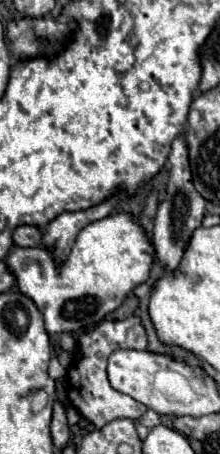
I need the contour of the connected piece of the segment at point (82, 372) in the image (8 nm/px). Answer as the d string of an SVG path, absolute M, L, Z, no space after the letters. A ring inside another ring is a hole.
M129 316L125 320L105 320L97 328L93 328L91 332L85 332L79 338L79 358L75 358L67 370L69 400L83 414L83 418L93 422L97 428L103 428L105 424L109 424L117 418L137 420L145 414L147 408L141 402L137 402L131 396L121 394L109 386L107 372L105 372L107 358L111 352L127 350L127 348L145 348L145 344L147 344L147 336L145 336L145 330L137 316Z

